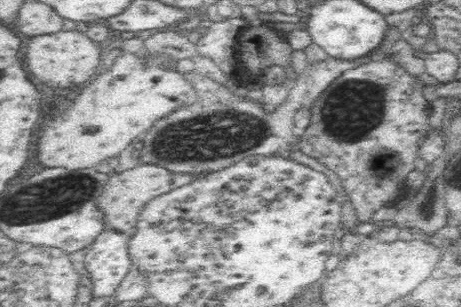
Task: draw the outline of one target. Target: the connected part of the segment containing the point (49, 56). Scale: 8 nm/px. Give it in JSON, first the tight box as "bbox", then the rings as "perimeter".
{"bbox":[27,32,101,86],"perimeter":[[[57,32],[47,36],[33,36],[27,42],[27,66],[37,80],[43,80],[49,86],[73,86],[85,82],[89,76],[93,78],[95,70],[101,62],[101,46],[87,38],[83,32]]]}

